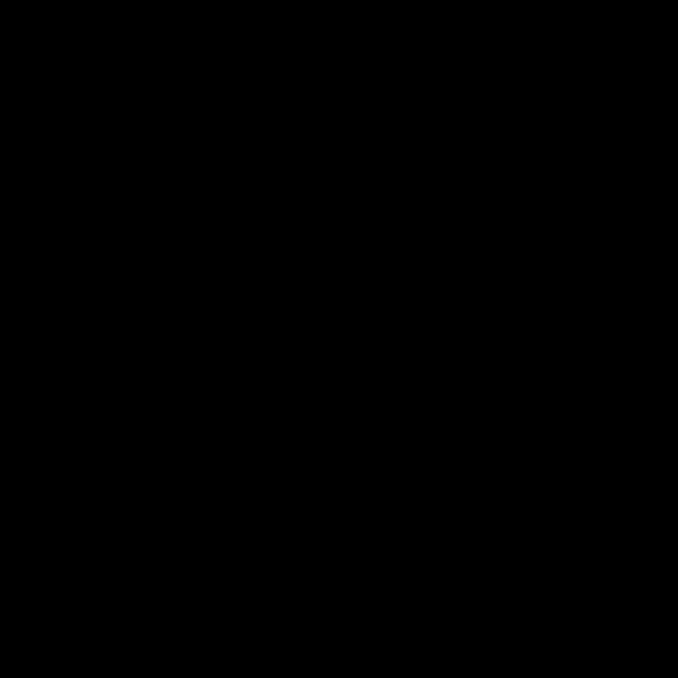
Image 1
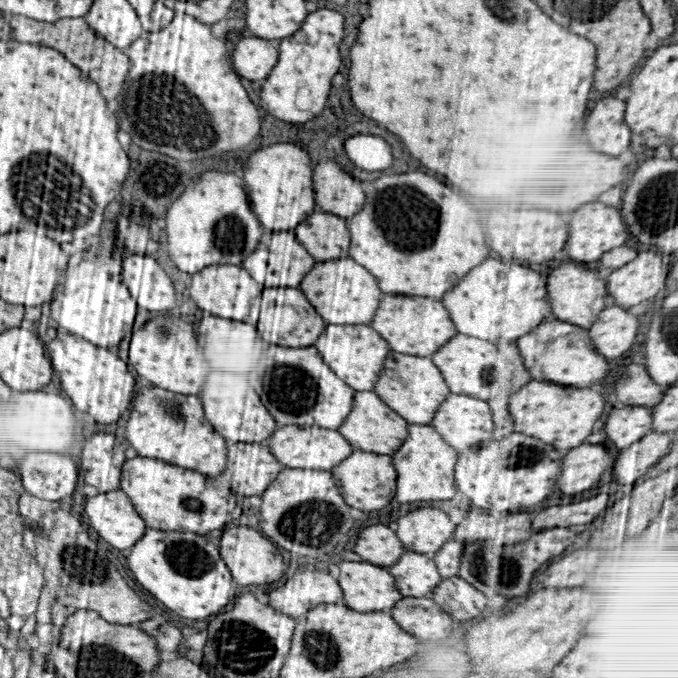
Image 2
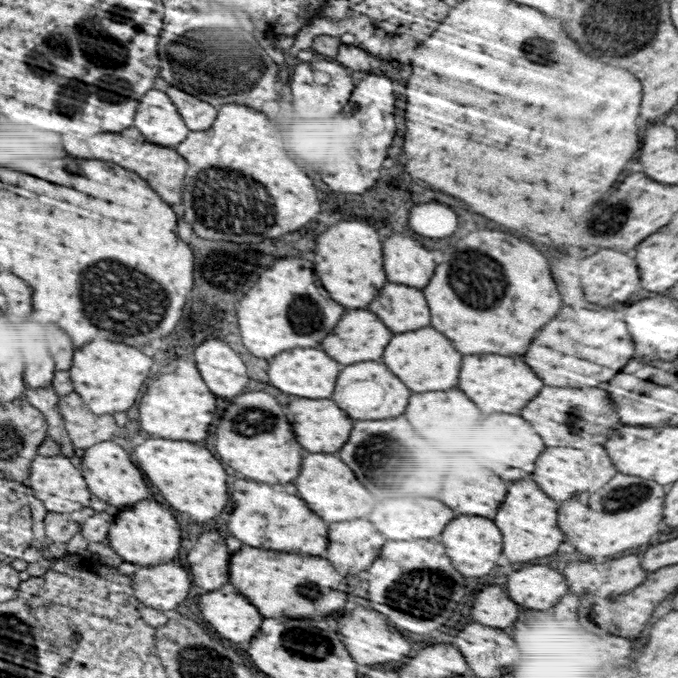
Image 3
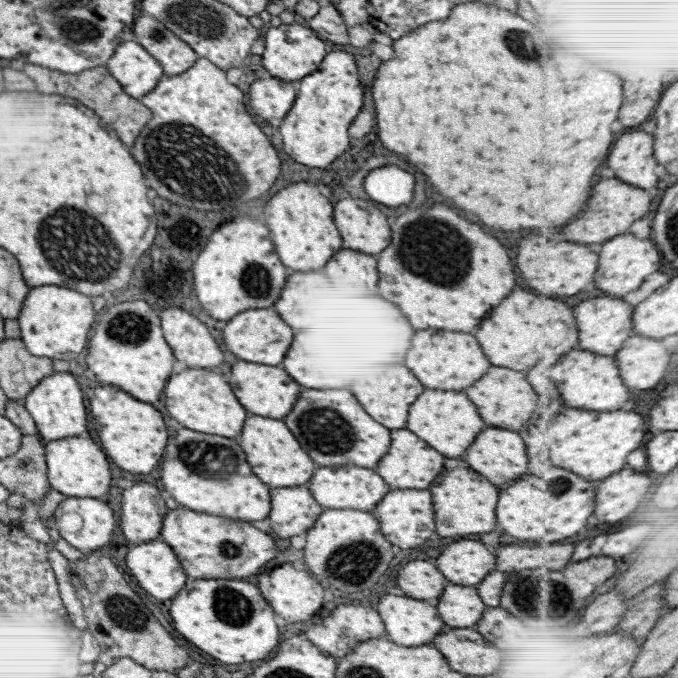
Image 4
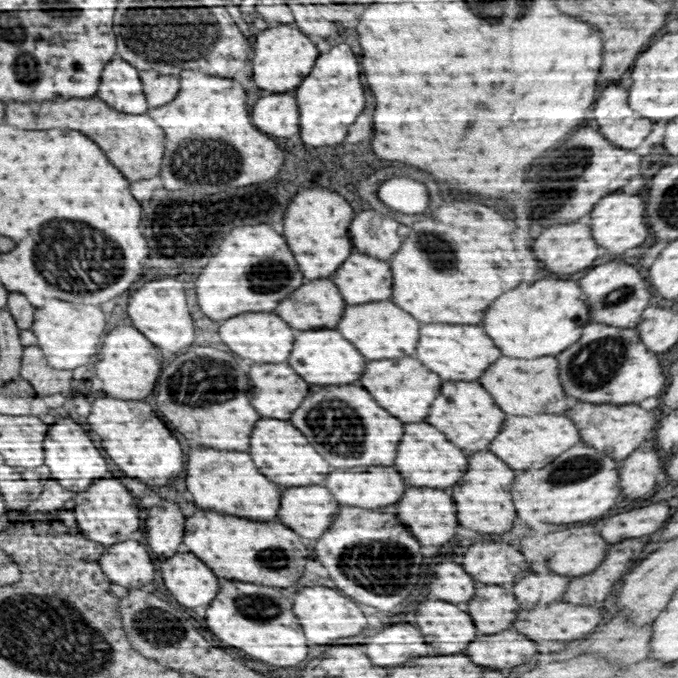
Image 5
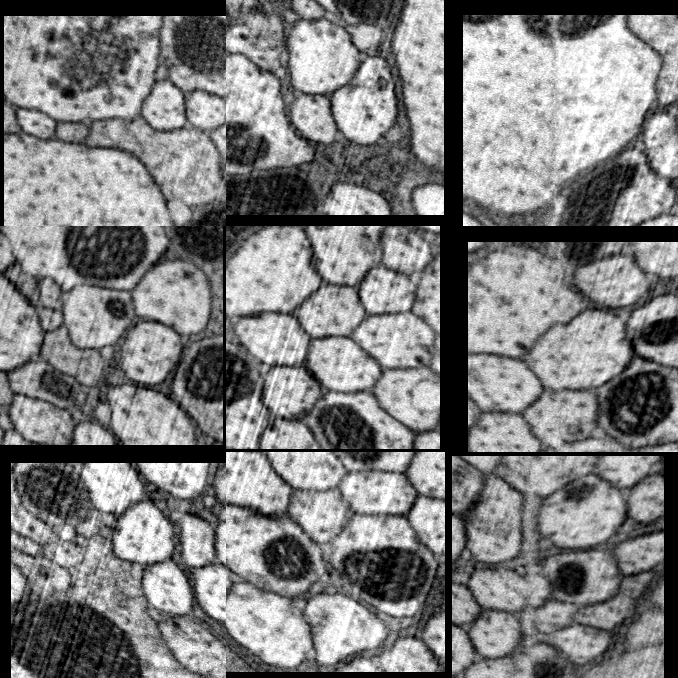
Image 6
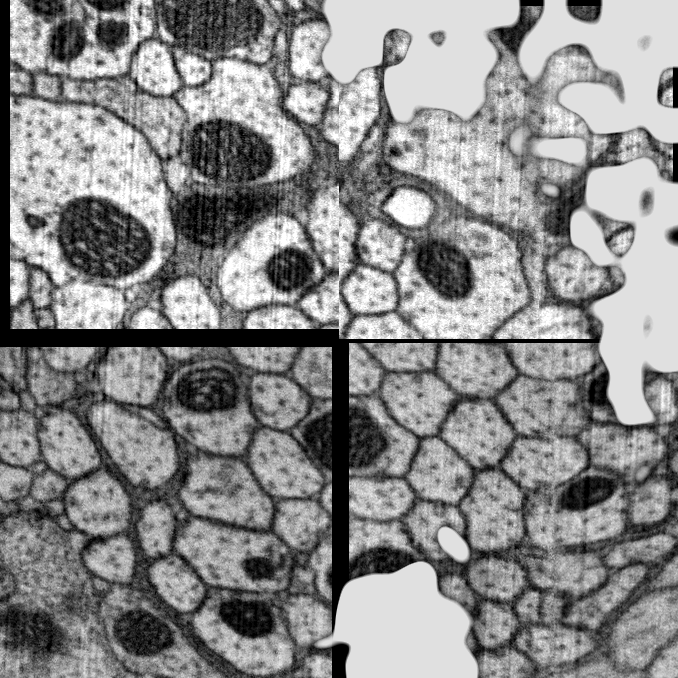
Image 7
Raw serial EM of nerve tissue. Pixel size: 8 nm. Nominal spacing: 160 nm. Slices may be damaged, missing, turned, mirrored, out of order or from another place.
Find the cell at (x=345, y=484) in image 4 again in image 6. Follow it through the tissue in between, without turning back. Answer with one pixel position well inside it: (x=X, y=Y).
(x=378, y=492)

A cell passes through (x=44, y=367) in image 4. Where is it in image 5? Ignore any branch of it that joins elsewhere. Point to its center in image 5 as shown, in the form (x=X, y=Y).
(x=53, y=385)

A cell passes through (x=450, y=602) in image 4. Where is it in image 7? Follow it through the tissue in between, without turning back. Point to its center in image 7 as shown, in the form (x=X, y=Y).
(x=494, y=626)

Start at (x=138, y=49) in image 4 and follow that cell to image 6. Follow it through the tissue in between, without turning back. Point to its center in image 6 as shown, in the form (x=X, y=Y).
(x=165, y=109)

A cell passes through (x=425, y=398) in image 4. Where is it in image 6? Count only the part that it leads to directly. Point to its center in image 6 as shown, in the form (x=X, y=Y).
(x=501, y=441)

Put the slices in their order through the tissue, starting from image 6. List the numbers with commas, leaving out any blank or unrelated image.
6, 5, 7, 3, 2, 4

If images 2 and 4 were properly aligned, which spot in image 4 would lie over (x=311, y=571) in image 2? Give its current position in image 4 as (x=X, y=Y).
(x=363, y=613)

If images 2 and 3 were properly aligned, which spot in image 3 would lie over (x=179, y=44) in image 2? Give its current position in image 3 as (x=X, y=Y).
(x=223, y=133)

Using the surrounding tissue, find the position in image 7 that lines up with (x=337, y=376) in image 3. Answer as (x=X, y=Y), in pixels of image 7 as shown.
(x=291, y=352)

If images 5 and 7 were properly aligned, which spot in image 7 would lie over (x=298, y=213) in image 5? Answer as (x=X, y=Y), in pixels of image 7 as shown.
(x=330, y=207)

